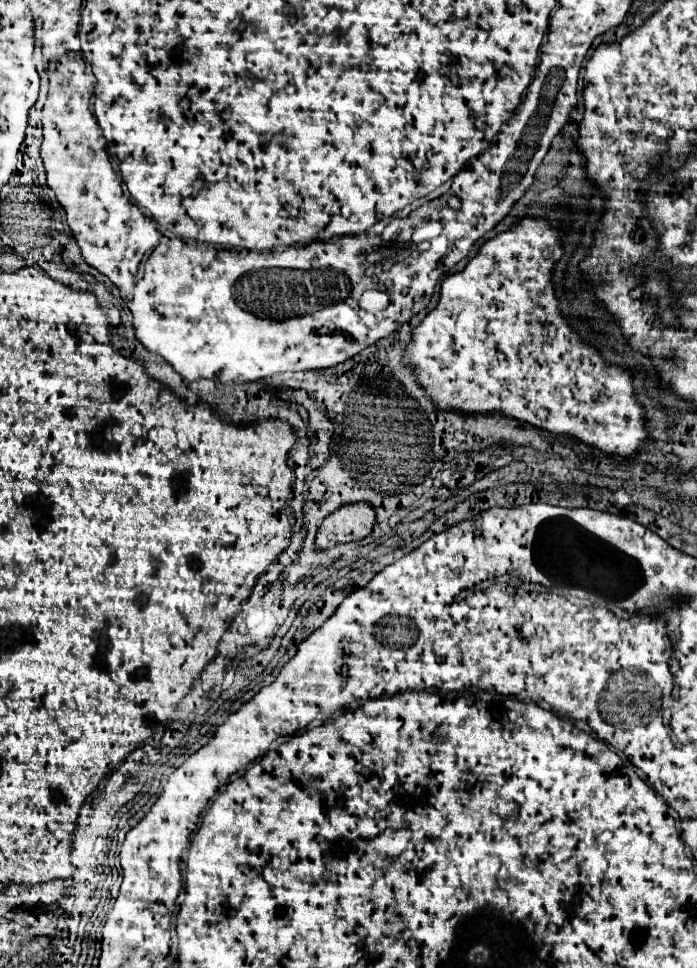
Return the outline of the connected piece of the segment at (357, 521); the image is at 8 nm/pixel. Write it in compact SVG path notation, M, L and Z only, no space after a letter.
M348 503L330 513L318 529L316 549L328 549L336 543L348 543L364 539L372 533L376 523L376 511L370 503Z

